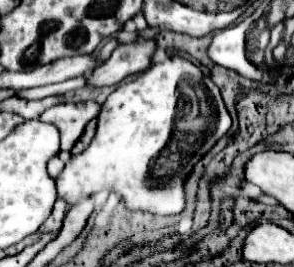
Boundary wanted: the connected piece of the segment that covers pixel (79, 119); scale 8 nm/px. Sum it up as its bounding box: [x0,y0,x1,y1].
[39,101,101,151]

